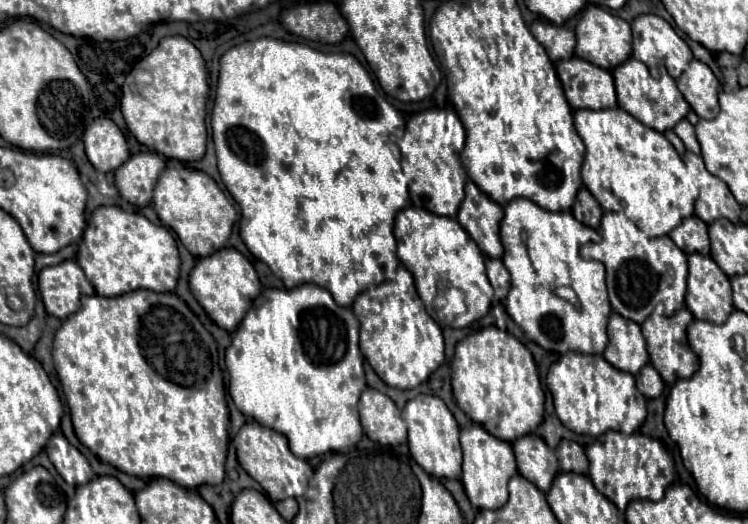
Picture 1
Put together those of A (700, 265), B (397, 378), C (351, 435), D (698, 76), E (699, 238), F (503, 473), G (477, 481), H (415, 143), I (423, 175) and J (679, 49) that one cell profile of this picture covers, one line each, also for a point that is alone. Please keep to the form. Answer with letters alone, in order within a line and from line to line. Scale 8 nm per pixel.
A
B
C
D
E
F G
H I
J

